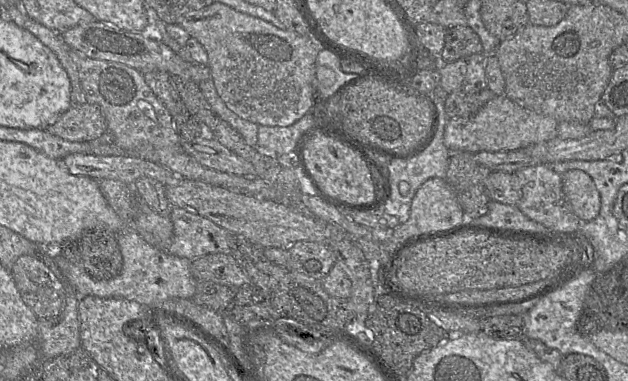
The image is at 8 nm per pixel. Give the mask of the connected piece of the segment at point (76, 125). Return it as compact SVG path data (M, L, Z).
M88 102L71 106L46 129L73 142L93 141L108 133L107 121L100 107Z

